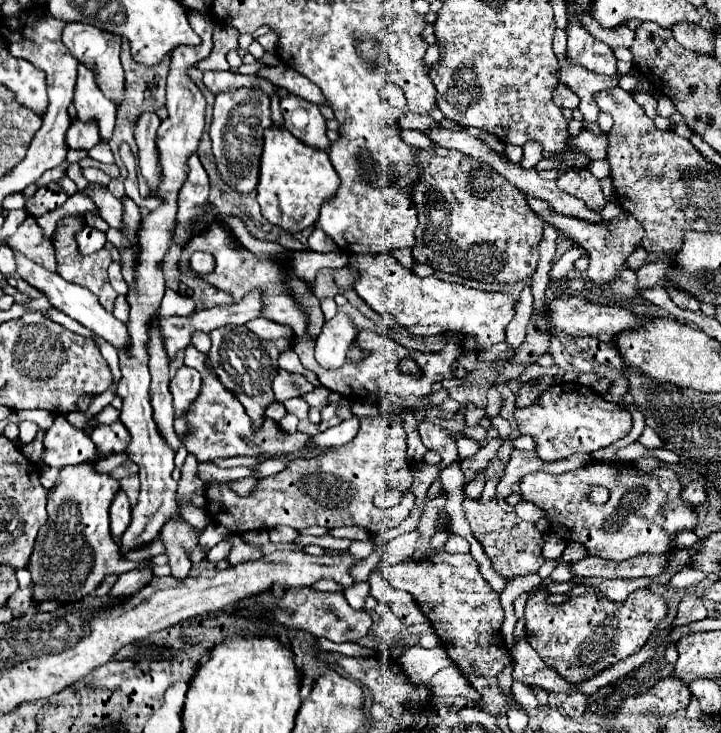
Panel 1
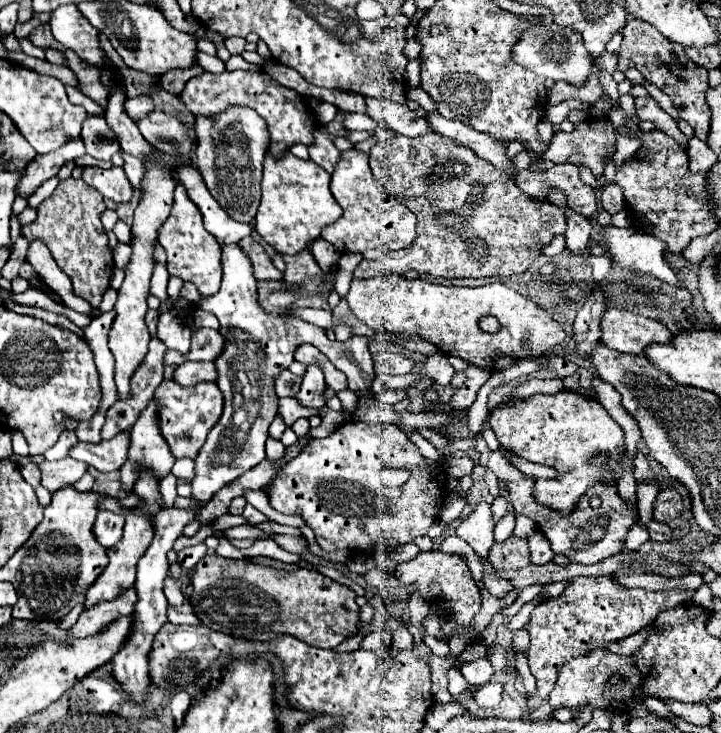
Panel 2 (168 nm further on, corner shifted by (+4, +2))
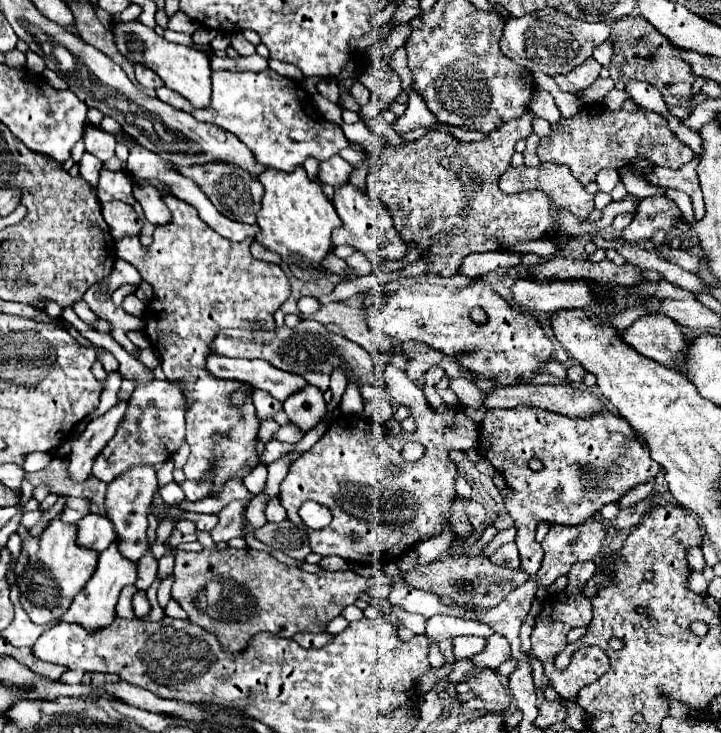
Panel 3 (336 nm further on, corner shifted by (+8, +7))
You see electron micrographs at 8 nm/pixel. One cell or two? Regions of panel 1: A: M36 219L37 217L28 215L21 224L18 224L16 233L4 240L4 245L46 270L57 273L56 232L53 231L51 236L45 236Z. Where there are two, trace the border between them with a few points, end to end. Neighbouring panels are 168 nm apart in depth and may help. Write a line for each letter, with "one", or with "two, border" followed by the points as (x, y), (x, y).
A: one

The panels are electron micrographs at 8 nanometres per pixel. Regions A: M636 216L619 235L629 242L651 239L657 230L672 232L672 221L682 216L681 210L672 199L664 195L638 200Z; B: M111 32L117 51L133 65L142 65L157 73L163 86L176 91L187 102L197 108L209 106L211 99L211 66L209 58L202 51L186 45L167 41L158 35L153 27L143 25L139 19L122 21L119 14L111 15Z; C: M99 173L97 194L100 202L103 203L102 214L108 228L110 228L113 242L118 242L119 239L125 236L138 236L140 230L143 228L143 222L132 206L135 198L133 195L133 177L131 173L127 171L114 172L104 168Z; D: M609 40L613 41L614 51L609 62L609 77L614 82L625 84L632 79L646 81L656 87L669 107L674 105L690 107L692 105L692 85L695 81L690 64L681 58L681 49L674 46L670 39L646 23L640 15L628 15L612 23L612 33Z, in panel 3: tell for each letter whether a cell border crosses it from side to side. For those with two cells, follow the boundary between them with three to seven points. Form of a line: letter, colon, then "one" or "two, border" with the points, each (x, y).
A: one
B: one
C: two, border (103, 203), (116, 199), (131, 205)
D: one

